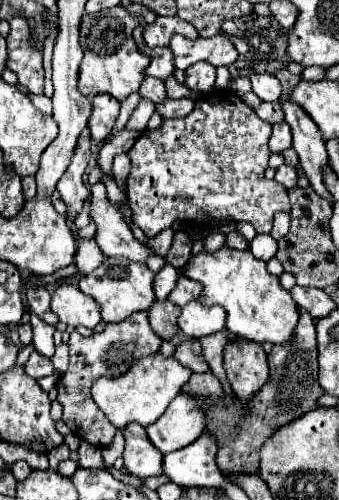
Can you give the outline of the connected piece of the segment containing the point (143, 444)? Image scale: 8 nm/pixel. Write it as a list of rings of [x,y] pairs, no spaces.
[[[130,423],[122,431],[124,431],[124,439],[126,439],[126,447],[122,453],[126,471],[130,471],[132,475],[138,475],[142,479],[160,475],[162,453],[150,445],[146,429],[138,423]]]

